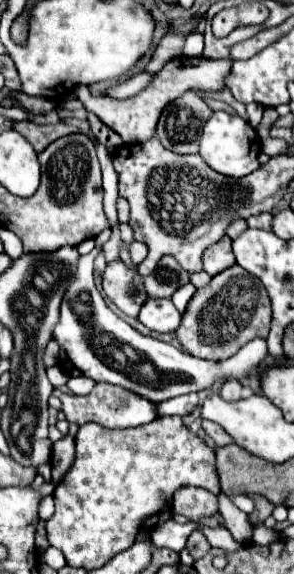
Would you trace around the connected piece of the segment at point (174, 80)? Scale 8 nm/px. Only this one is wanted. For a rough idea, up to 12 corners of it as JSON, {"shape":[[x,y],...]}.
{"shape":[[231,61],[167,69],[131,99],[75,93],[125,143],[155,135],[163,107],[187,89],[219,91]]}

